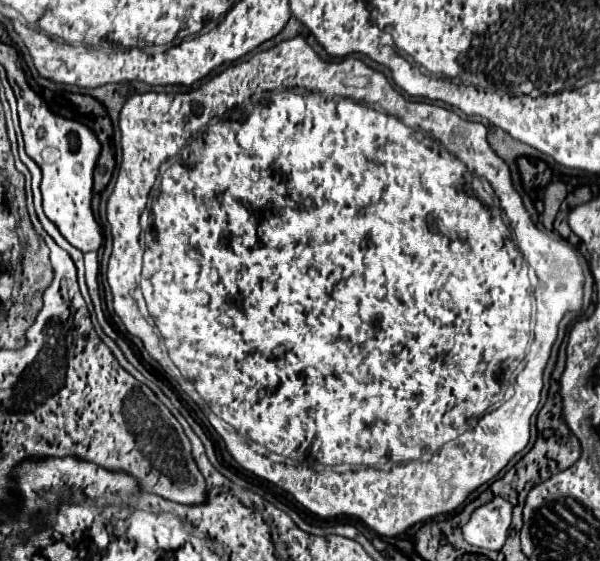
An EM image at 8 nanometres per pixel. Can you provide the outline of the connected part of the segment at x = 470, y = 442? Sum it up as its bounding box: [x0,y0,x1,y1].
[107,35,584,536]

